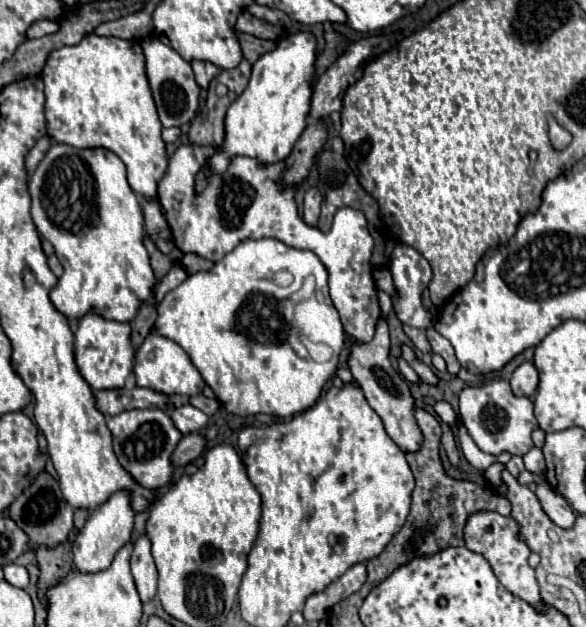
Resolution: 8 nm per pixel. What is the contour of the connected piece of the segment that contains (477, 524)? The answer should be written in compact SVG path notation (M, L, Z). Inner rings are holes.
M483 511L483 513L475 513L467 519L465 525L465 547L483 555L495 577L501 581L501 585L511 591L513 595L525 599L527 603L541 607L543 601L539 597L539 587L537 587L537 579L535 579L535 571L529 567L527 557L529 557L529 549L527 545L523 545L523 541L519 541L517 537L519 527L515 525L515 521L511 517L503 517L499 513L491 513L491 511Z

